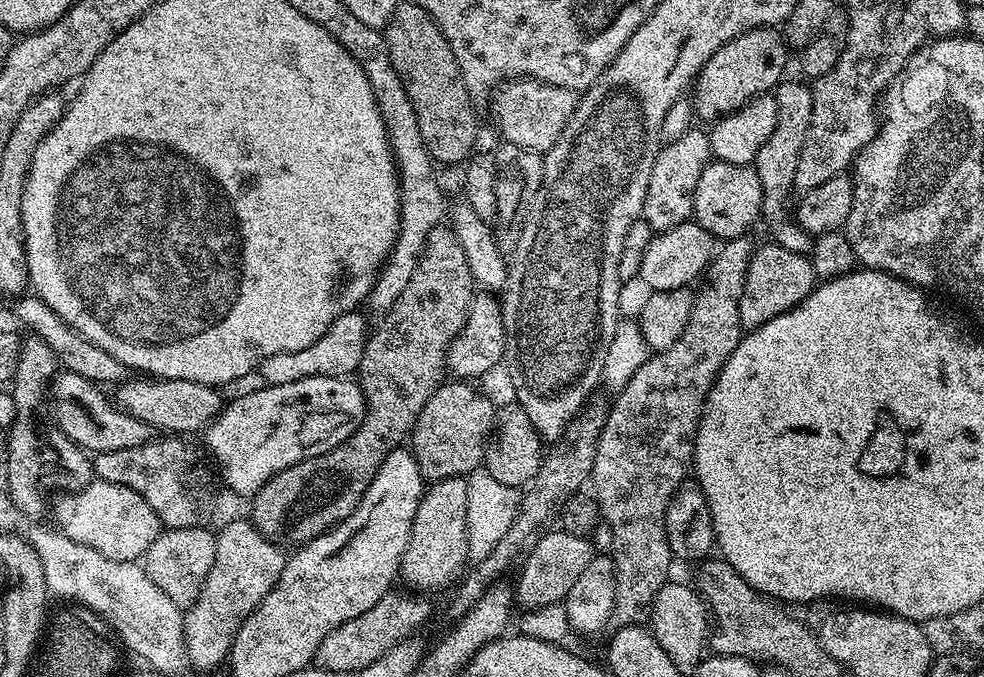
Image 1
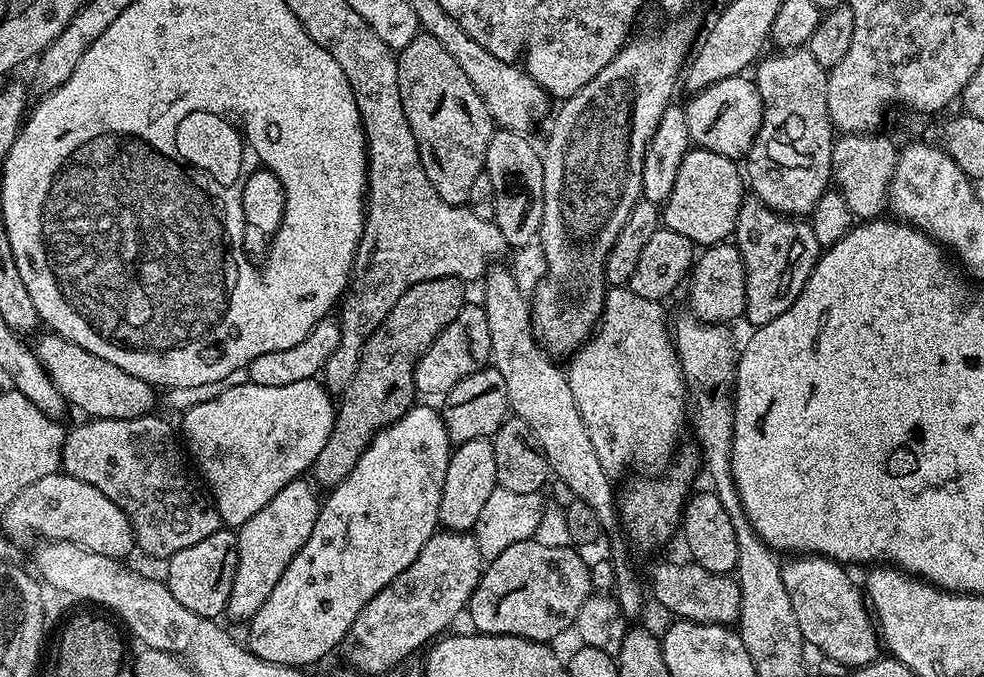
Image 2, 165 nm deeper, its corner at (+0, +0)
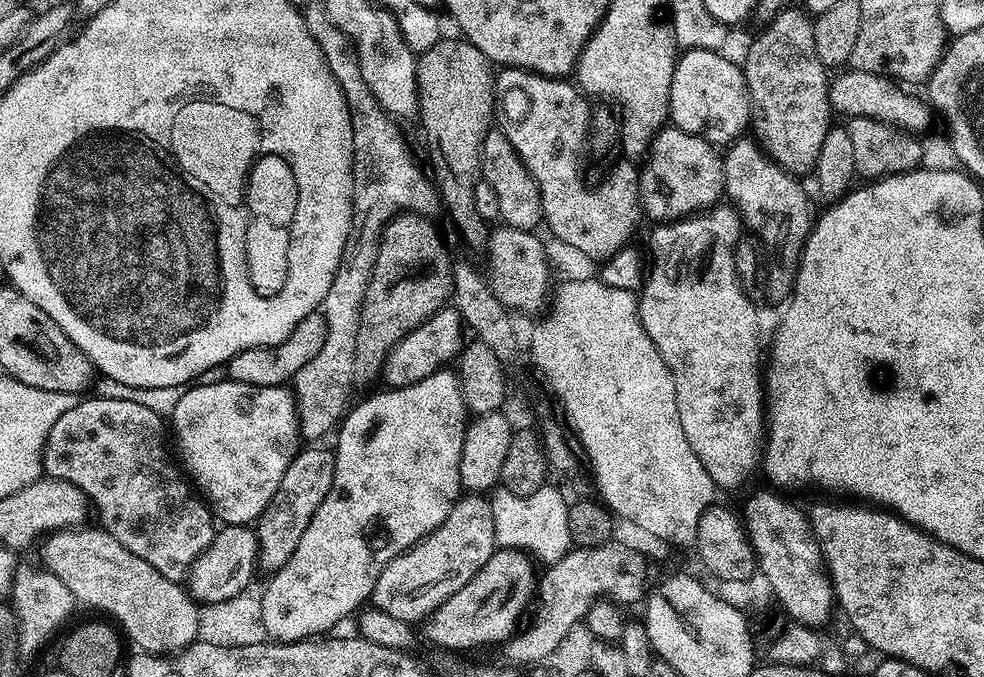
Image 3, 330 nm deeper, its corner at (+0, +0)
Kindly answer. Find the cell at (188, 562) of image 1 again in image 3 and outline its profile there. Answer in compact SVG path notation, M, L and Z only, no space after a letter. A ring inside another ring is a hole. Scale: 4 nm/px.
M229 524L221 527L207 550L192 564L192 571L186 581L187 591L193 600L201 605L225 602L247 589L258 572L260 543L255 531L243 524Z

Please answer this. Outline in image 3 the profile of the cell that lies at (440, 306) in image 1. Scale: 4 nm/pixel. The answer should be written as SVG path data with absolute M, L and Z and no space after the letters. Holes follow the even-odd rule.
M402 212L384 227L380 235L380 249L374 262L366 294L362 298L362 310L358 318L358 342L354 346L354 370L359 379L372 380L381 375L387 354L400 339L405 338L418 326L449 303L452 295L453 257L448 257L448 248L440 232L431 224L427 215L418 212Z

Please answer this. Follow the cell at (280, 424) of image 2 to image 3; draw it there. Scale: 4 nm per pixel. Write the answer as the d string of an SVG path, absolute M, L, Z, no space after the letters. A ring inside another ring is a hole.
M230 379L222 383L197 383L189 387L171 414L170 428L175 443L176 440L178 442L182 456L180 460L185 464L183 467L189 479L205 496L215 519L222 520L220 522L226 526L246 526L259 519L279 490L282 475L289 468L301 441L300 426L296 422L295 397L287 387L250 387Z

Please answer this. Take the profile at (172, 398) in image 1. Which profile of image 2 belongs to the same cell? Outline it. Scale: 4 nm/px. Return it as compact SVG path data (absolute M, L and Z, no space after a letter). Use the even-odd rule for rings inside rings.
M47 334L34 344L36 357L42 362L50 382L62 394L65 405L85 412L85 417L93 420L129 420L139 416L147 416L158 404L158 392L153 385L142 382L142 378L134 378L134 374L126 374L114 362L106 362L106 358L98 358L98 354L90 354L90 350L82 350L74 342L55 334Z

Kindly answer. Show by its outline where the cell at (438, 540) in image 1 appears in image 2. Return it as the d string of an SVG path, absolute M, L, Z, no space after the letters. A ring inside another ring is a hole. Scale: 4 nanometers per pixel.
M491 439L471 440L455 445L448 458L446 478L442 482L442 496L438 502L439 527L449 532L468 532L475 529L483 503L497 487Z

